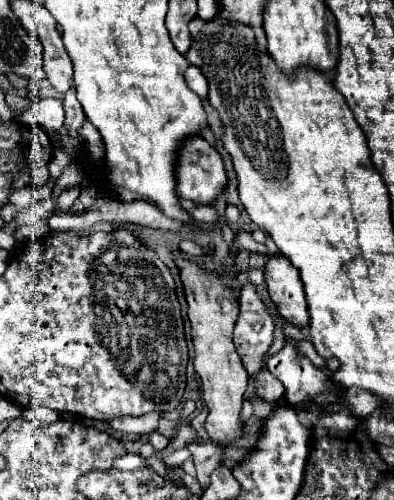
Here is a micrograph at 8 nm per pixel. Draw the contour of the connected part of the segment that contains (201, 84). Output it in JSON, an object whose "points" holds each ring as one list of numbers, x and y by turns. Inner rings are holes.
{"points":[[189,67,187,71,185,71,185,81,187,81,187,85,201,97,201,99,205,99,207,97,207,79,203,77,203,73,197,69,197,67]]}

